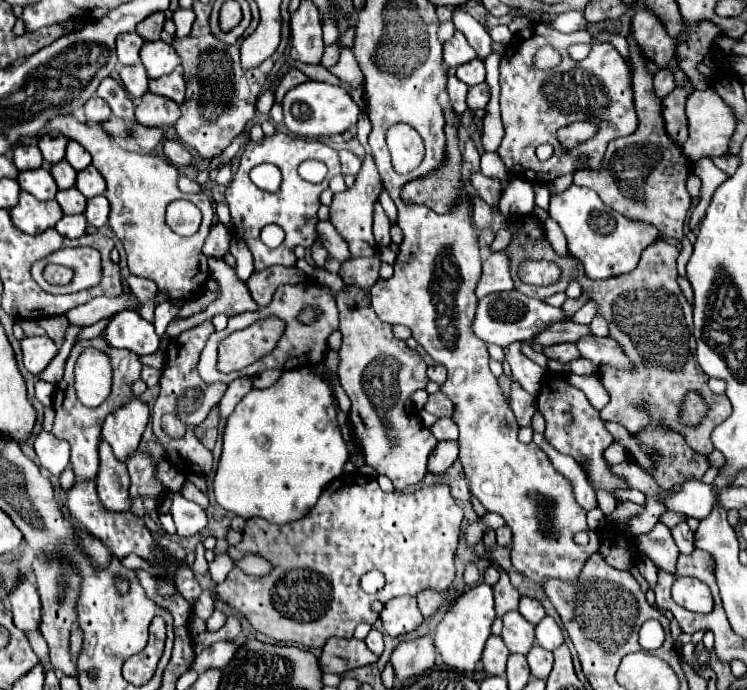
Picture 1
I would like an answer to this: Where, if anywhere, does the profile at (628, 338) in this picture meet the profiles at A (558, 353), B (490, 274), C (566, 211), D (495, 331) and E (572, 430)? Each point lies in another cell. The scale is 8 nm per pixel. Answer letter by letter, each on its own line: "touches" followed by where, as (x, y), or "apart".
A: apart
B: touches (509, 268)
C: touches (616, 275)
D: touches (528, 295)
E: touches (600, 417)

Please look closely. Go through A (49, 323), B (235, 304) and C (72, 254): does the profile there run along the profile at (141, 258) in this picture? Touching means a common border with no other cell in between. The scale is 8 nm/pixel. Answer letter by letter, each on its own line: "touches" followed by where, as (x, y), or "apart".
A: apart
B: touches (208, 268)
C: apart

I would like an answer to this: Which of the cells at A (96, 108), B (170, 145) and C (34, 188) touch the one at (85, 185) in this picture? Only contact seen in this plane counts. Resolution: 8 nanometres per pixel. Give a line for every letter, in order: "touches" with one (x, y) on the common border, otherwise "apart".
A: apart
B: apart
C: apart

